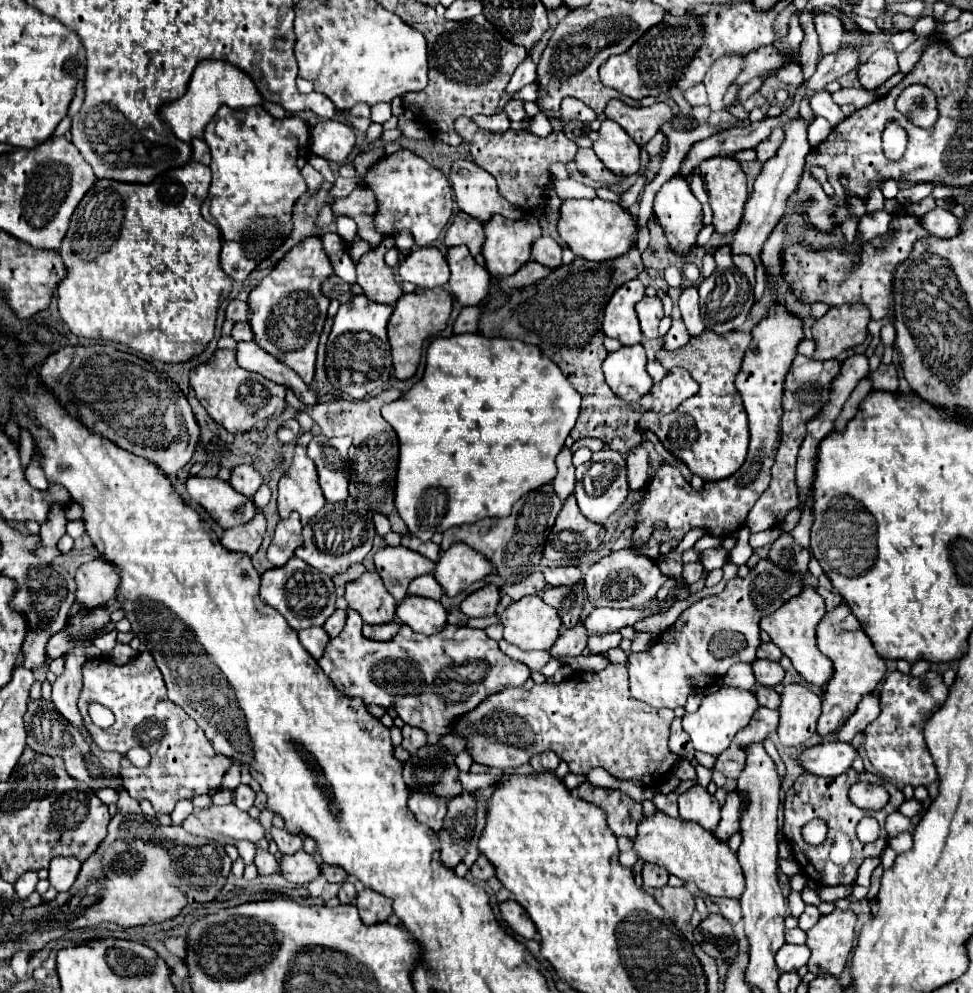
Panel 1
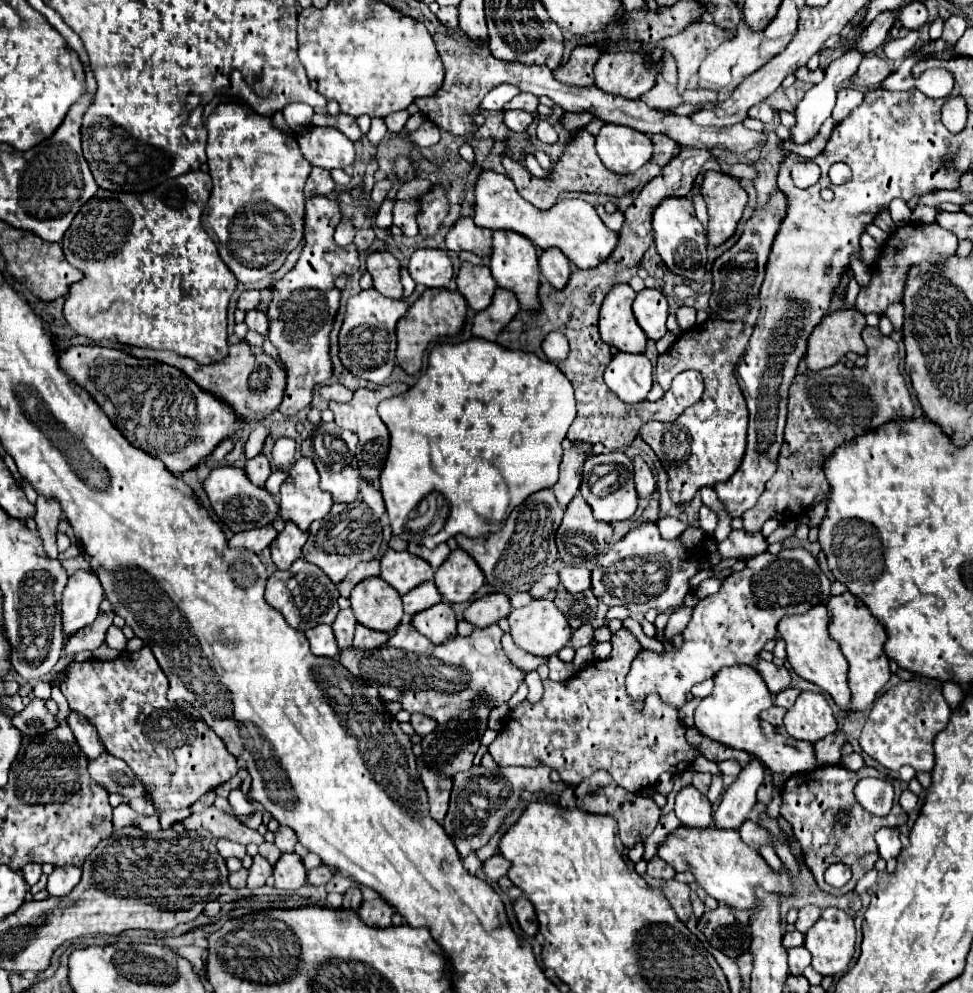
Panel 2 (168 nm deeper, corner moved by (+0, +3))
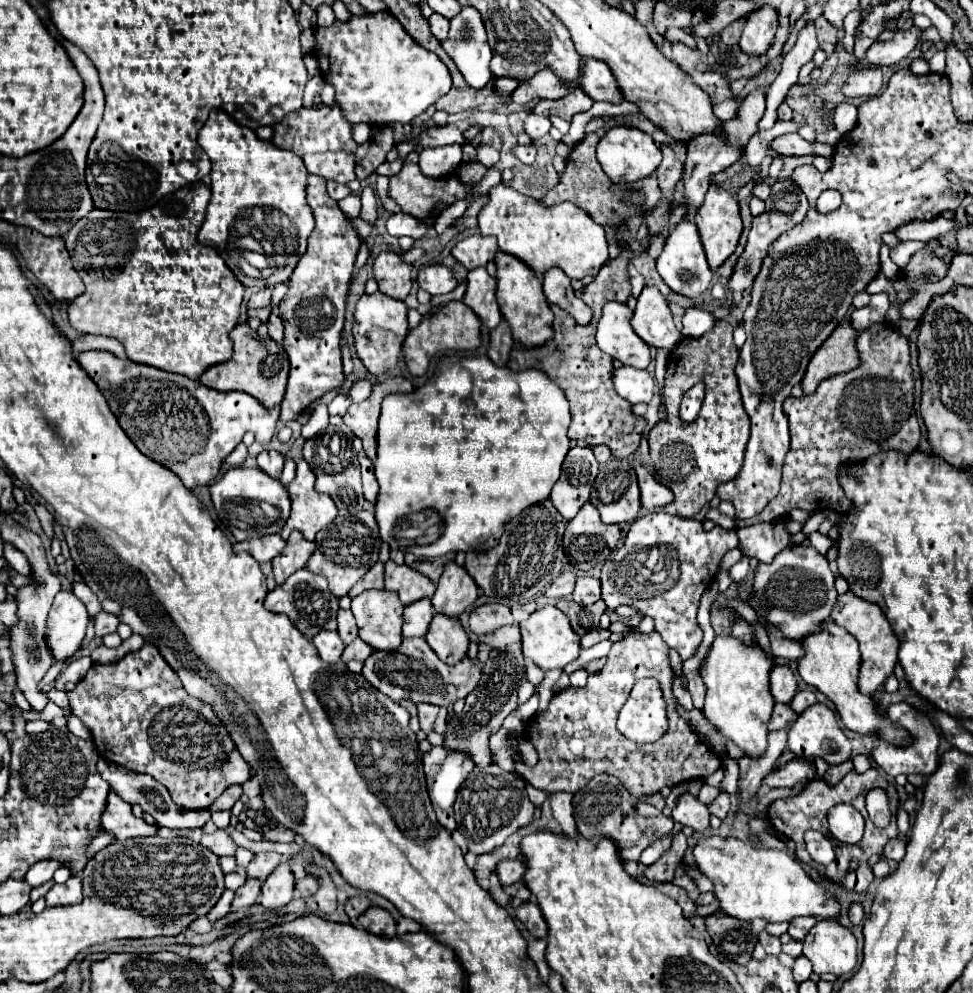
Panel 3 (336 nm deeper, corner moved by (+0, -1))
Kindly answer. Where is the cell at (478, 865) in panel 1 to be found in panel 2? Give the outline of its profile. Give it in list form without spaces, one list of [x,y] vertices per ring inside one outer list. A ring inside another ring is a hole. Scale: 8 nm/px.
[[[496,853],[496,855],[492,855],[488,861],[484,861],[482,871],[484,871],[484,875],[486,875],[488,879],[498,881],[502,875],[506,875],[508,867],[510,867],[510,863],[508,863],[502,855],[498,855],[498,853]]]

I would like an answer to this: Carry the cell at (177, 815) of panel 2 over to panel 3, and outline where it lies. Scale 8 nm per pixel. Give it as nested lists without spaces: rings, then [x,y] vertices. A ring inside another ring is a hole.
[[[110,791],[108,805],[100,819],[100,833],[112,833],[116,841],[124,841],[130,837],[156,835],[156,827],[133,815],[130,803],[126,803],[120,795]]]

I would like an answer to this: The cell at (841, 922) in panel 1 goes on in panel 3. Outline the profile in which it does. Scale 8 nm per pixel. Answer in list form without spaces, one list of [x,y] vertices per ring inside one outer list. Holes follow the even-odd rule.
[[[818,921],[810,933],[804,939],[804,955],[812,961],[814,973],[832,973],[836,977],[850,973],[856,963],[858,963],[858,953],[856,953],[856,937],[850,929],[842,927],[838,921]]]

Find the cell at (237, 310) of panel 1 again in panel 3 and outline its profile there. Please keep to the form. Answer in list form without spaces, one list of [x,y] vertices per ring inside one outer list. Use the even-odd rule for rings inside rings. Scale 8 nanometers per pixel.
[[[266,287],[266,289],[262,289],[262,291],[258,291],[258,293],[254,293],[254,295],[250,297],[250,303],[248,303],[248,307],[250,307],[250,309],[272,307],[272,305],[270,305],[270,299],[272,299],[272,291]]]

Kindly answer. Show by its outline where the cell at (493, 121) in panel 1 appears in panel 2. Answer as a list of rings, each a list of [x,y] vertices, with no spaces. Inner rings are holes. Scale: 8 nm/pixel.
[[[504,111],[504,125],[510,131],[526,131],[528,125],[532,123],[532,115],[524,111]]]

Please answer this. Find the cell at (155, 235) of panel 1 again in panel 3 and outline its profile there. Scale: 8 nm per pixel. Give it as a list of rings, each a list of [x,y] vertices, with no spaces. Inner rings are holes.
[[[190,183],[142,213],[92,209],[88,217],[76,221],[64,241],[86,291],[68,305],[70,325],[80,333],[106,335],[120,341],[126,357],[134,363],[180,373],[194,381],[210,365],[228,361],[232,357],[230,331],[240,317],[244,287],[226,267],[224,259],[196,239],[208,201],[210,189],[204,183]]]

